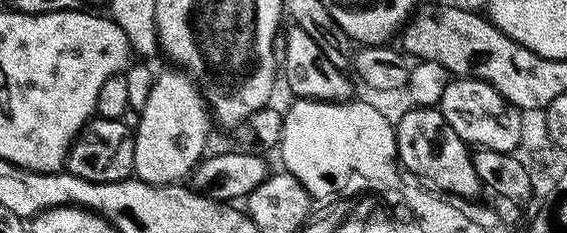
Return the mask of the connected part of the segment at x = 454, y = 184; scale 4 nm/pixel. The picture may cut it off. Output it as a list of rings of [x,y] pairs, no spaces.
[[[432,107],[410,109],[410,112],[402,120],[397,120],[396,130],[398,132],[398,159],[404,161],[406,170],[410,175],[418,177],[423,184],[431,183],[429,186],[435,192],[469,200],[477,200],[480,196],[478,194],[483,194],[484,188],[480,173],[476,173],[472,148],[460,137],[460,133],[456,133],[456,129],[452,129],[446,124],[446,118],[442,115],[441,110]]]

